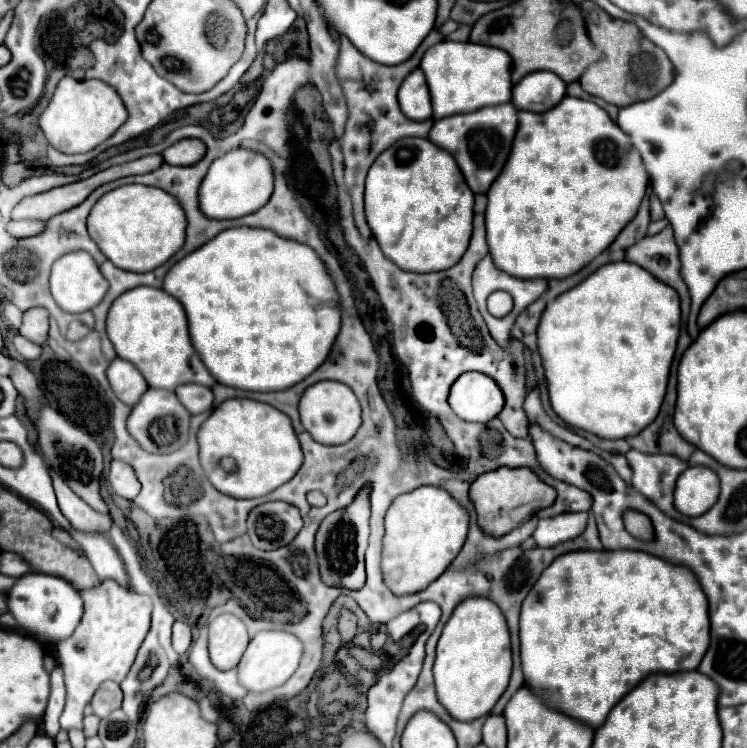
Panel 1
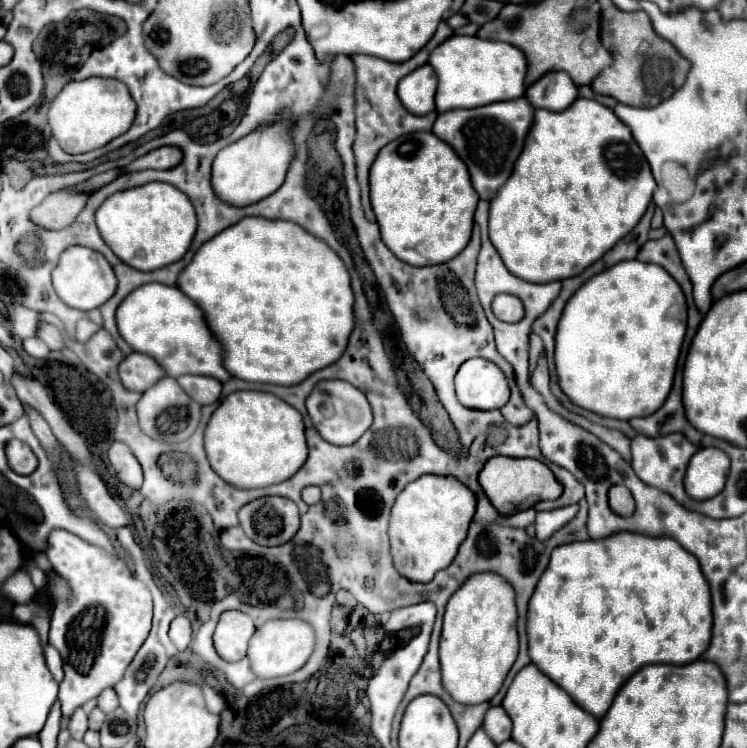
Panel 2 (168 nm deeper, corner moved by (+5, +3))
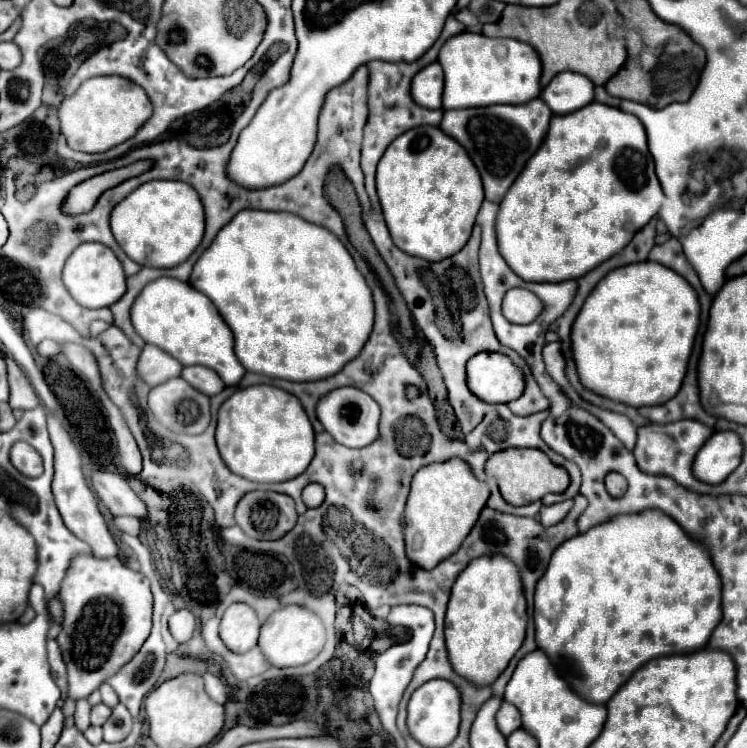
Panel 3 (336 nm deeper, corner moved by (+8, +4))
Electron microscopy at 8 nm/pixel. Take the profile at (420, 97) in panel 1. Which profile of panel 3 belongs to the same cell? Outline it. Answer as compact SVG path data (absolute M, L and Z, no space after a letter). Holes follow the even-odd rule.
M433 62L419 70L411 80L411 98L423 108L441 108L443 94L443 70L439 62Z

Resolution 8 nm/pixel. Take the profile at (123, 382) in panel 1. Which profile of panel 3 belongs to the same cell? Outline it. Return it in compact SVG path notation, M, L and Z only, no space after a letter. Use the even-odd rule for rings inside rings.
M151 344L143 348L137 360L137 376L149 386L159 386L169 378L177 378L181 374L181 368L183 366L173 356Z

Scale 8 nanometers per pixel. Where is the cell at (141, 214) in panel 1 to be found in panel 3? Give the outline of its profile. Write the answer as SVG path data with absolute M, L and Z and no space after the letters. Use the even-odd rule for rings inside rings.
M153 180L141 184L111 210L109 226L117 244L133 262L149 268L173 268L185 262L199 246L205 216L199 196L189 184L175 180Z

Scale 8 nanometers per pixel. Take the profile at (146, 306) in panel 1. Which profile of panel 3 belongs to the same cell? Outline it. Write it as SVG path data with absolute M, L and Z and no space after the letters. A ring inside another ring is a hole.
M165 276L149 282L131 306L131 324L145 344L165 350L183 366L201 364L213 368L225 386L235 386L245 374L233 352L233 334L229 326L219 316L215 304L187 282Z

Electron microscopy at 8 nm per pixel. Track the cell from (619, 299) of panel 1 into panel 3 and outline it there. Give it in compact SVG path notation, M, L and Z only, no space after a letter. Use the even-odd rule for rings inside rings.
M655 262L627 264L603 276L571 328L571 352L581 384L625 406L659 406L679 392L699 328L695 290L671 268Z

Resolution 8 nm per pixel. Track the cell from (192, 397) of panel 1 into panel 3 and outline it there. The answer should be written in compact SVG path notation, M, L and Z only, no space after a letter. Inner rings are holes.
M203 366L183 368L181 378L187 380L195 390L203 392L205 396L215 396L225 388L225 384L223 384L223 380L219 380L217 372L213 372L211 368L203 368Z

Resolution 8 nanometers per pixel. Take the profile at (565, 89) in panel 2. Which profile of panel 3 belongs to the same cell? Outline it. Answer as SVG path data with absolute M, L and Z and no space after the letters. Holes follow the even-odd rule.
M561 72L539 94L553 114L569 114L593 100L593 84L577 72Z

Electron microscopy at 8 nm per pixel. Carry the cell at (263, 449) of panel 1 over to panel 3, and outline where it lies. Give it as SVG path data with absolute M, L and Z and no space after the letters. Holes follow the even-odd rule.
M257 384L237 390L217 414L217 448L231 472L251 482L285 482L299 476L315 454L315 432L293 394Z

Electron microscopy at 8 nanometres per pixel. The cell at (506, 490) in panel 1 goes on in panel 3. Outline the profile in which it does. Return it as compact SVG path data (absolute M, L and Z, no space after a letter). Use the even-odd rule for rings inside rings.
M511 448L491 454L485 464L485 472L497 480L503 500L511 506L525 506L537 502L551 492L561 494L569 486L569 474L563 468L555 466L543 452L535 448Z

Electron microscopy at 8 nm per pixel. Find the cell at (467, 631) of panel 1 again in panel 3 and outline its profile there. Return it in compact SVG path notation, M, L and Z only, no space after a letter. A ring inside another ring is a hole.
M481 556L463 570L449 598L445 646L451 668L477 688L491 686L521 648L527 628L527 604L519 572L503 556Z

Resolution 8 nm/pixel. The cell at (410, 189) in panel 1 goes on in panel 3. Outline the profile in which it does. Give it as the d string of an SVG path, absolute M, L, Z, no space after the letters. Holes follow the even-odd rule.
M423 126L395 138L381 156L377 164L377 196L395 246L405 254L429 262L439 262L457 254L469 240L477 210L483 202L483 186L479 172L467 152L459 148L459 144L455 144L455 140L447 136L441 128Z

